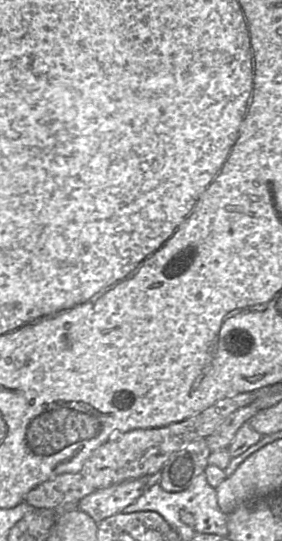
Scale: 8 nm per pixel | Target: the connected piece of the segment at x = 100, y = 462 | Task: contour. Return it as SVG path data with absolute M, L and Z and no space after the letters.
M245 392L224 398L195 416L160 428L135 429L112 436L94 450L77 473L61 474L30 490L25 502L34 508L52 509L67 503L78 503L85 496L112 485L160 473L169 457L190 442L206 438L231 413L254 402L255 393Z

